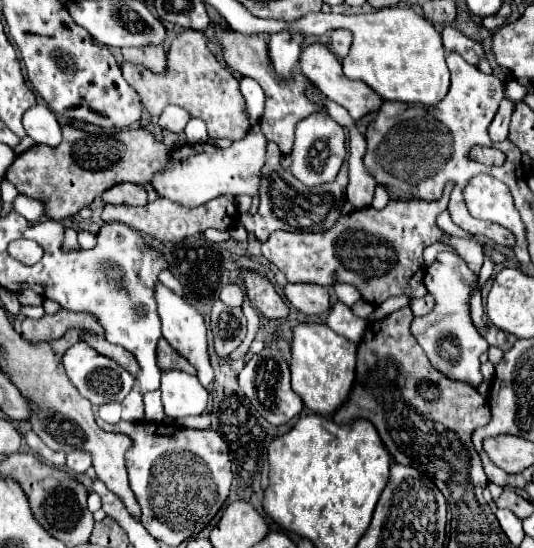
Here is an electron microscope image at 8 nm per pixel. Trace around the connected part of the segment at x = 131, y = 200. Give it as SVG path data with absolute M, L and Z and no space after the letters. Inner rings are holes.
M121 183L111 187L109 191L105 191L103 195L105 203L111 205L131 205L131 207L141 207L147 205L147 191L143 185L135 185L135 183Z

